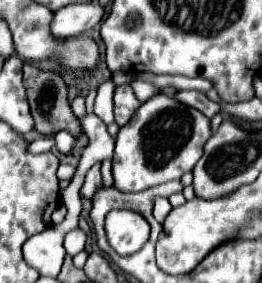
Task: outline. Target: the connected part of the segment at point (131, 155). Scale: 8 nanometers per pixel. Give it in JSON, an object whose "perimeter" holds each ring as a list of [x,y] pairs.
{"perimeter":[[[155,94],[139,106],[133,118],[119,128],[113,154],[113,188],[119,192],[143,192],[147,188],[181,180],[201,158],[203,144],[209,140],[209,118],[165,94]]]}

